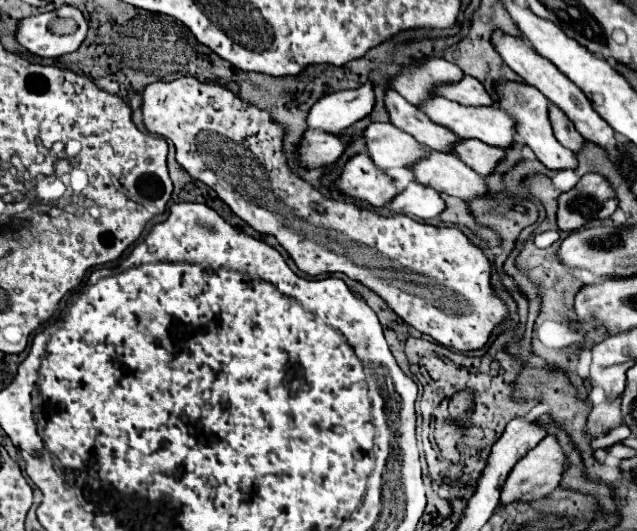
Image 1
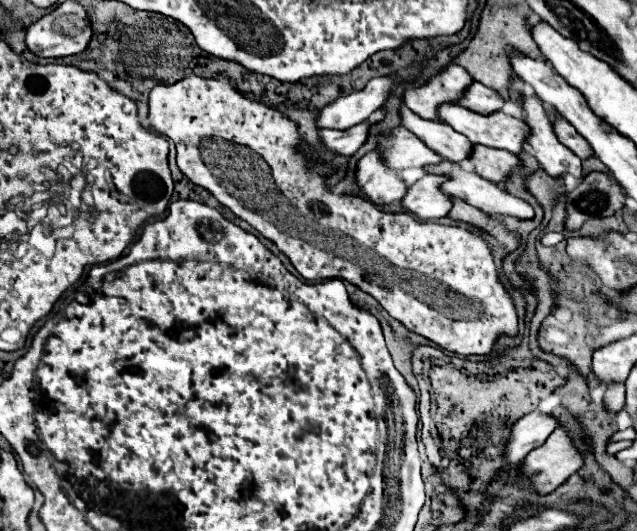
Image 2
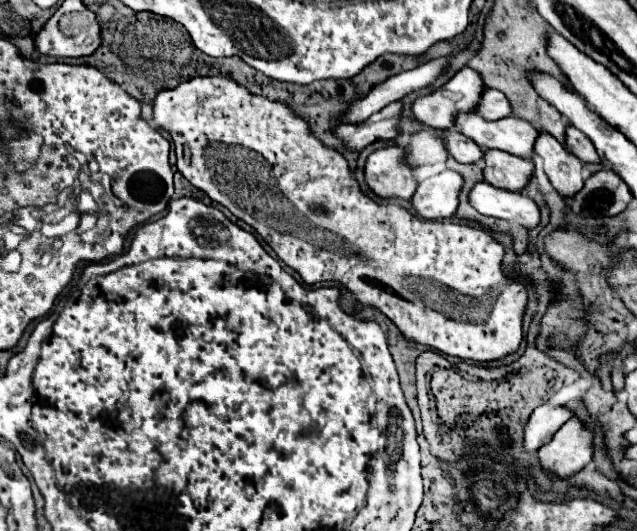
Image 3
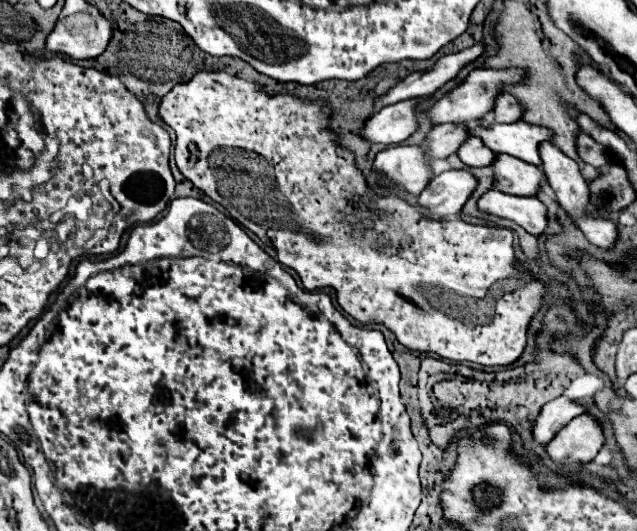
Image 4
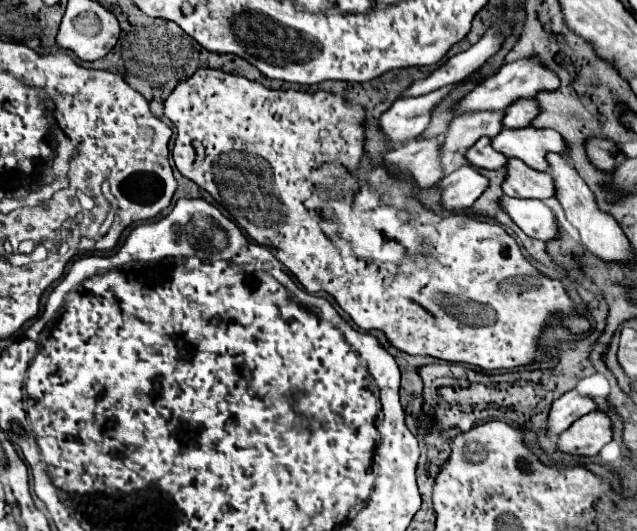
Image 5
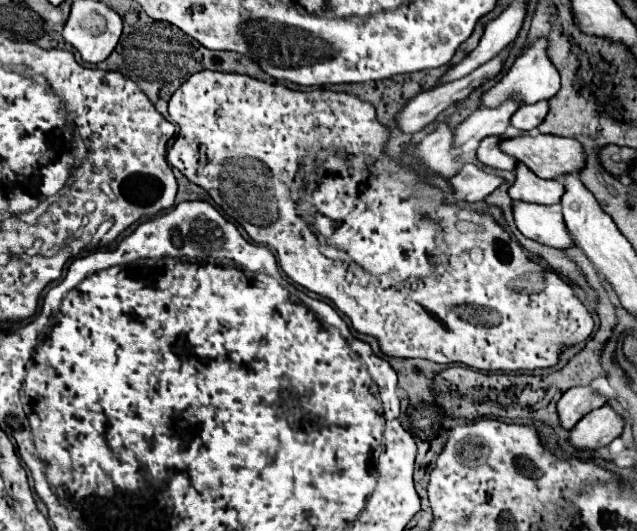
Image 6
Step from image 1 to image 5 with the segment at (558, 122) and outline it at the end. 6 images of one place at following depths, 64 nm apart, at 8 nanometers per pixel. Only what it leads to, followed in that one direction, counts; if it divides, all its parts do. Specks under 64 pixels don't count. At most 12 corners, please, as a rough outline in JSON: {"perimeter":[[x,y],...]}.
{"perimeter":[[588,138],[588,160],[598,168],[612,172],[616,144],[602,138]]}

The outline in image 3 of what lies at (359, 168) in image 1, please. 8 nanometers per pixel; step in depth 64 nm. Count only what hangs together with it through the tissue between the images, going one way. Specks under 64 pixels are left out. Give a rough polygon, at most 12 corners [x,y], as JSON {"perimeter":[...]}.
{"perimeter":[[404,148],[372,152],[364,164],[368,188],[382,200],[408,200],[416,180]]}

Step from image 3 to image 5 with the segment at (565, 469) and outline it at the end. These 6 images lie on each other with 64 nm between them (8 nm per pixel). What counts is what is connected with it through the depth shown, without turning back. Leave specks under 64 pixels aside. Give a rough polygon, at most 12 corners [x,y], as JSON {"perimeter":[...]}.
{"perimeter":[[604,412],[578,418],[558,436],[556,448],[596,456],[612,440]]}

